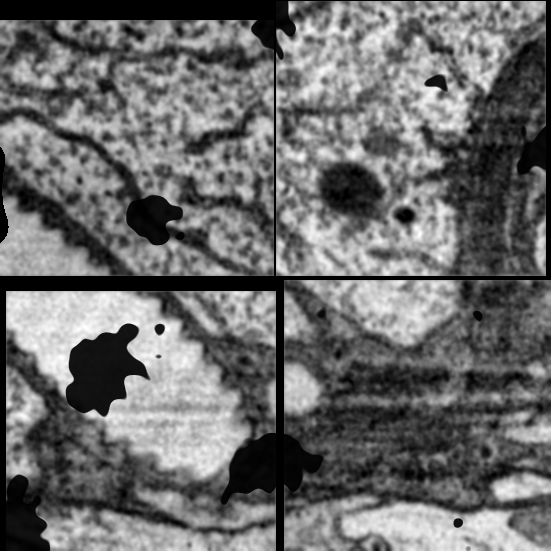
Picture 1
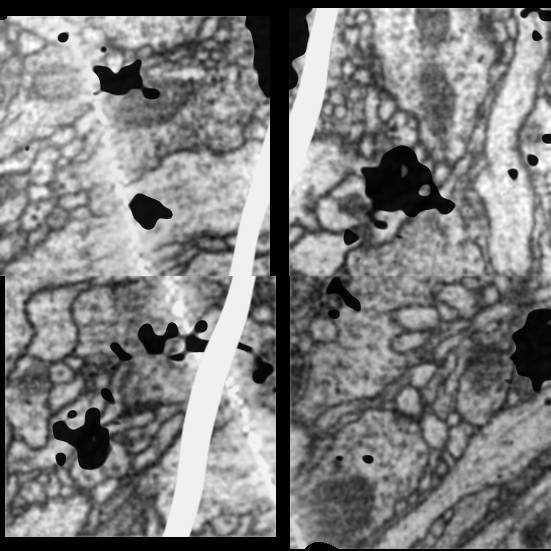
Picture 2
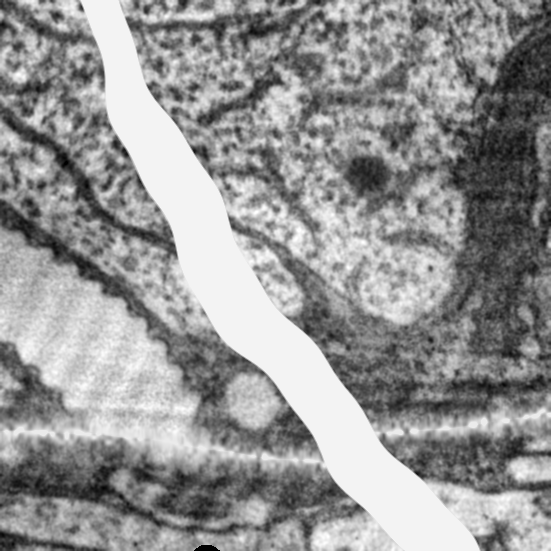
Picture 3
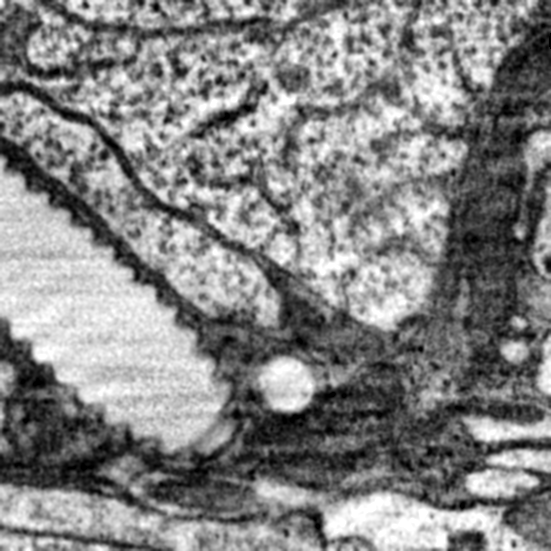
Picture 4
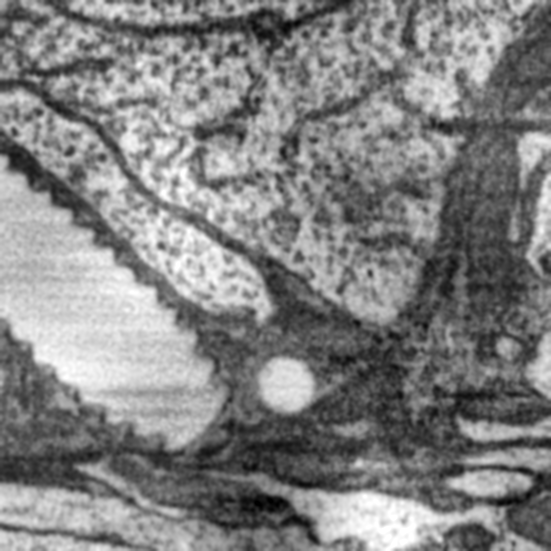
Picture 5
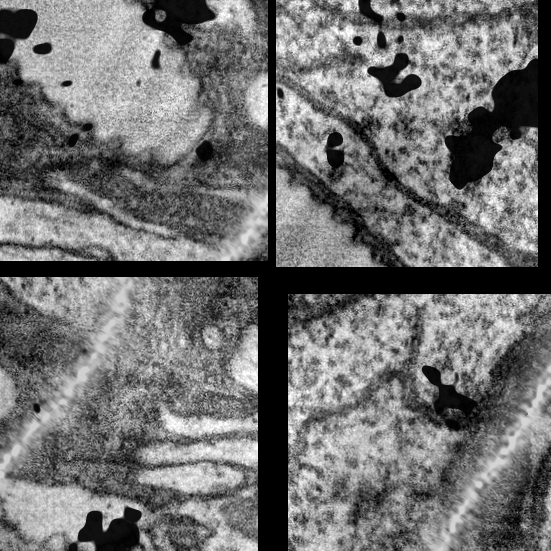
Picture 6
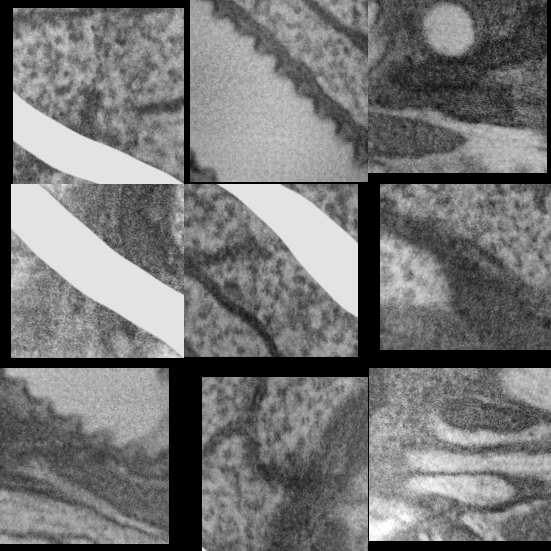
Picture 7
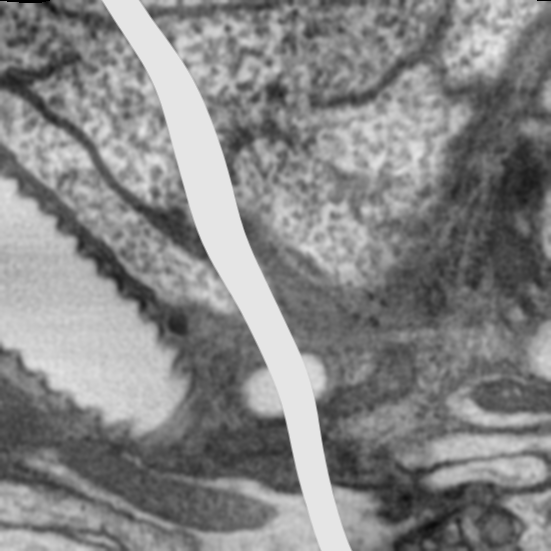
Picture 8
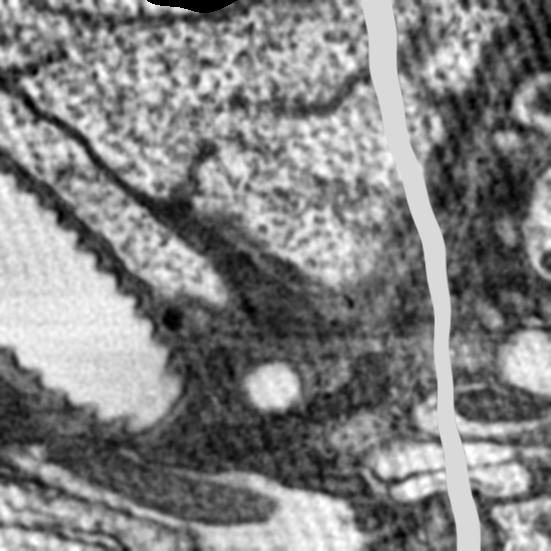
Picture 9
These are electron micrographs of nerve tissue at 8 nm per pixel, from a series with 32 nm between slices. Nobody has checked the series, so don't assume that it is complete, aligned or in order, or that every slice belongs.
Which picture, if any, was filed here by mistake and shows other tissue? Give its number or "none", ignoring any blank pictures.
2

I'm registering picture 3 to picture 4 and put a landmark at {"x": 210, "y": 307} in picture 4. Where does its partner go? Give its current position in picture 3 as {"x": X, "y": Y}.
{"x": 176, "y": 322}

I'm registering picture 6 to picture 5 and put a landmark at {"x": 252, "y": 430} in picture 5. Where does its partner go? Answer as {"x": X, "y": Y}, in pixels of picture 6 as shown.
{"x": 239, "y": 147}

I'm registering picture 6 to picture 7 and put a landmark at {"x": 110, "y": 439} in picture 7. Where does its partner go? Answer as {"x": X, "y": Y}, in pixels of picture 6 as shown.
{"x": 126, "y": 143}

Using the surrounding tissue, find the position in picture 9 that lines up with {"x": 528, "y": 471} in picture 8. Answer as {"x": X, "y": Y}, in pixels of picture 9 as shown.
{"x": 512, "y": 480}

